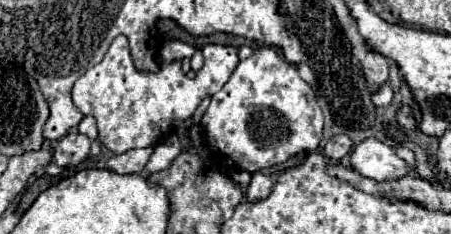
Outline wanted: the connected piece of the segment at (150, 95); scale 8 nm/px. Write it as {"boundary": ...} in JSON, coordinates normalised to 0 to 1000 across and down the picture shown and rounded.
{"boundary":[[[259,158],[237,235],[220,278],[197,295],[171,338],[162,372],[162,440],[188,483],[215,509],[220,603],[251,654],[277,654],[299,628],[330,628],[361,603],[401,517],[419,509],[437,449],[459,415],[477,406],[512,329],[530,269],[525,209],[499,192],[450,201],[450,295],[419,338],[401,303],[401,261],[366,278],[353,261],[348,312],[313,312],[299,295],[286,235],[282,158]]]}

